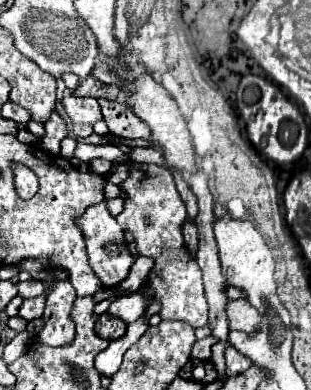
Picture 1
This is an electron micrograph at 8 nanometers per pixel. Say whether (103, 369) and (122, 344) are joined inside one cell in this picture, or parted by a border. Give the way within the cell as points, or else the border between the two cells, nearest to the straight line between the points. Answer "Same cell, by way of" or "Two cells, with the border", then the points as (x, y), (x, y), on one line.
Same cell, by way of (112, 355)

